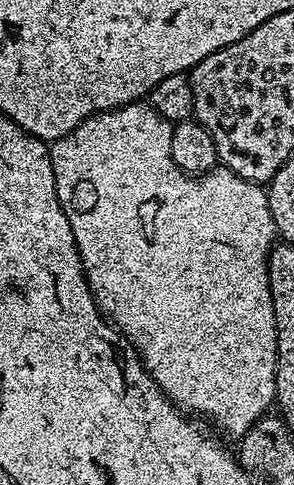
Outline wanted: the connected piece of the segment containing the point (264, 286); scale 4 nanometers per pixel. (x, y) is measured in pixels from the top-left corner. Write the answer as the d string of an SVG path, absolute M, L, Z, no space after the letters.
M143 101L132 102L101 114L91 114L85 122L78 124L78 128L51 143L54 184L62 212L66 212L66 220L70 220L70 228L74 232L84 279L88 281L100 313L131 342L143 360L145 370L158 384L158 388L162 388L169 402L189 415L207 420L221 435L229 434L233 440L239 440L258 419L271 411L268 409L273 409L276 400L276 317L268 283L268 255L272 253L274 238L271 233L244 234L248 230L248 222L244 218L261 218L265 224L271 223L268 192L261 183L246 180L223 164L204 174L184 174L182 168L174 164L174 156L170 156L172 128L173 123L167 122L153 106Z

